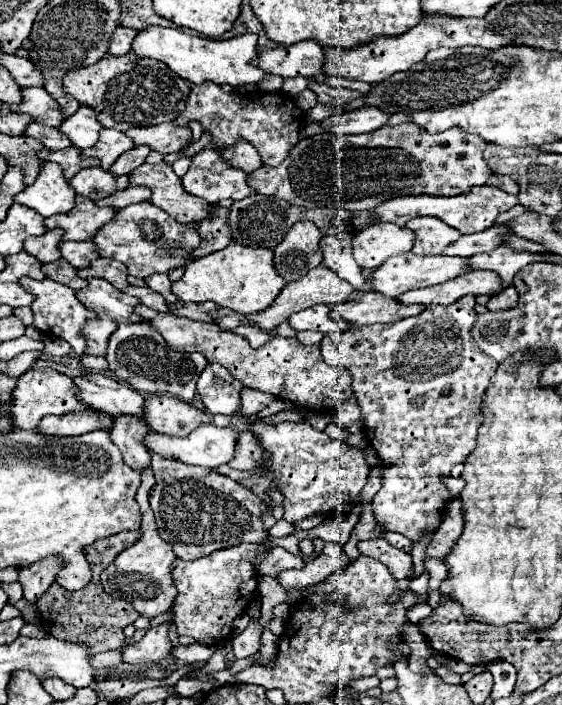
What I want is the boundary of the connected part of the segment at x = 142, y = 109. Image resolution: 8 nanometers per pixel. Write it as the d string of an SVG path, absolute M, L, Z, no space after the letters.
M132 53L124 57L106 55L96 65L68 71L64 75L64 91L80 105L92 107L102 127L128 131L138 125L158 125L174 121L186 107L190 83L180 79L172 69L156 59L140 59Z

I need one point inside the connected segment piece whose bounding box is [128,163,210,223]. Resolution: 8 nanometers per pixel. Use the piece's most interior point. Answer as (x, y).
(167, 192)

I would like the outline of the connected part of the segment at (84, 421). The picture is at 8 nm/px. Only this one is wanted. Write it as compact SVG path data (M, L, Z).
M96 411L96 415L60 415L60 417L48 415L40 421L36 431L44 435L84 435L96 429L110 431L112 425L114 421L110 415Z

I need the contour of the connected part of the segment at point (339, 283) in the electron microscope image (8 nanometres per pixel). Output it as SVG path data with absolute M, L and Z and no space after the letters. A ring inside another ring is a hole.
M318 265L312 271L308 271L304 277L300 277L298 281L288 283L284 287L284 291L280 291L280 295L276 297L276 303L272 303L272 307L266 307L264 311L246 315L246 319L248 319L248 325L252 325L252 327L264 329L264 331L272 331L280 323L284 323L292 313L298 313L298 311L308 309L308 307L318 305L318 303L324 303L328 307L336 307L340 303L346 303L352 293L354 293L354 287L348 281L340 279L340 275L336 275L332 269L328 269L324 265Z

